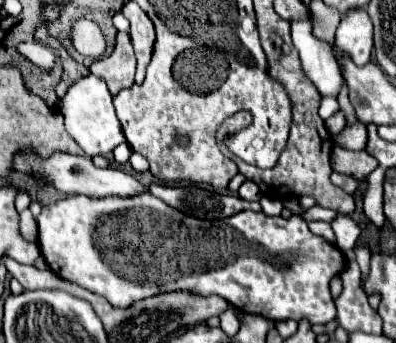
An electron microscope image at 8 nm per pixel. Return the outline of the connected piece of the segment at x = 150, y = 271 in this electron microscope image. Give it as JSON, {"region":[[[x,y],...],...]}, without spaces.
{"region":[[[151,193],[129,199],[89,199],[85,195],[73,195],[45,205],[39,215],[39,243],[53,273],[91,293],[103,295],[115,307],[129,307],[137,299],[165,291],[191,289],[201,295],[219,295],[243,313],[263,315],[271,321],[307,319],[319,325],[327,325],[337,317],[329,283],[347,267],[343,251],[311,233],[307,221],[299,215],[285,219],[269,217],[261,211],[241,211],[221,221],[201,221],[175,211]]]}

